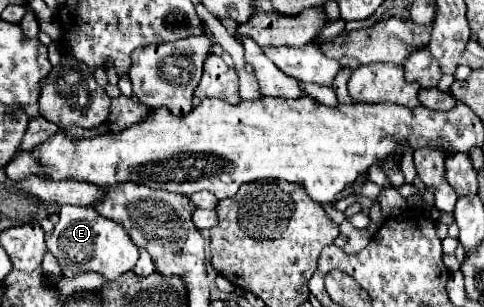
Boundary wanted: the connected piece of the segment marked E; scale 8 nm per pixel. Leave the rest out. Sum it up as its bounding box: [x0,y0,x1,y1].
[47,206,139,280]

